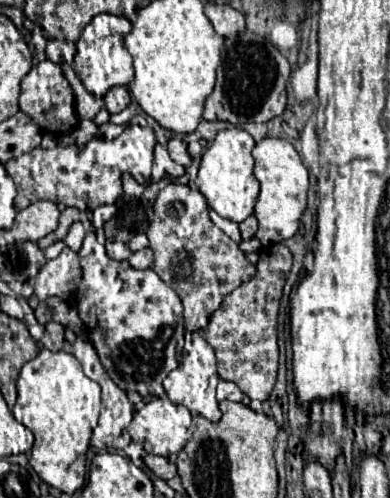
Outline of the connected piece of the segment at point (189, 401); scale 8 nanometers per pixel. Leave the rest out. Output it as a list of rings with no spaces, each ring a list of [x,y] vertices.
[[[186,333],[186,345],[180,357],[180,365],[164,379],[164,391],[170,397],[172,403],[186,405],[192,415],[202,415],[210,421],[218,421],[222,417],[222,411],[216,401],[216,385],[220,377],[216,373],[216,357],[214,349],[208,345],[208,341],[200,333]]]

